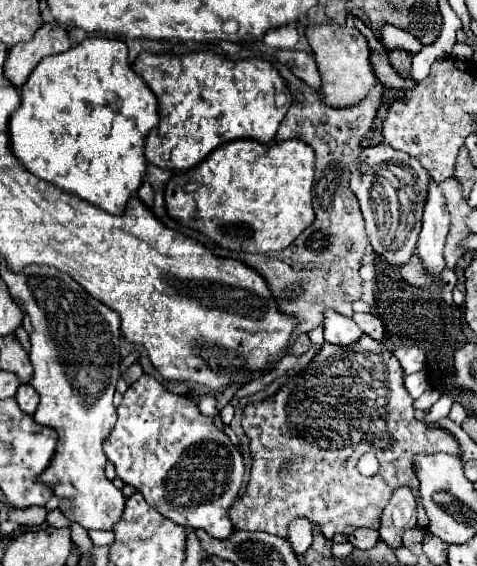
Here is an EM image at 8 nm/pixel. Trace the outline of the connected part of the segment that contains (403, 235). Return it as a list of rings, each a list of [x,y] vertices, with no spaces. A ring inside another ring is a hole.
[[[379,142],[375,146],[363,148],[361,154],[349,164],[349,172],[351,172],[349,188],[359,200],[359,206],[365,218],[367,236],[371,240],[373,250],[381,258],[385,258],[389,264],[395,264],[395,266],[407,264],[409,258],[413,256],[417,234],[421,230],[421,214],[423,214],[425,194],[427,194],[427,184],[429,184],[427,170],[417,162],[417,158],[409,158],[409,154],[401,154],[399,150],[393,150],[389,144]],[[379,178],[385,178],[391,182],[399,208],[389,208],[389,200],[379,196],[375,188],[375,182]]]

